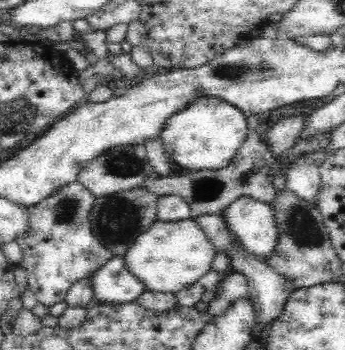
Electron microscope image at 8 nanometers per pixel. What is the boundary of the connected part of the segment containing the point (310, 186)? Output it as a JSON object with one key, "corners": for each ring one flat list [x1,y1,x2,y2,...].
{"corners":[[305,155,292,162,286,175,285,189,293,192,301,200,316,205,319,190,321,189,320,169,307,162]]}

